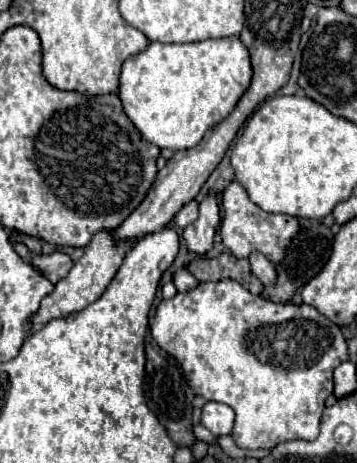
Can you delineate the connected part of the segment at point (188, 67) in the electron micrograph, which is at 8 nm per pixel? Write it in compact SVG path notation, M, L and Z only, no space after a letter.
M239 37L205 39L197 43L151 43L145 51L129 57L123 63L119 97L127 117L149 143L161 149L179 151L195 147L207 129L223 121L233 111L241 95L249 89L251 77L253 69L249 51Z

